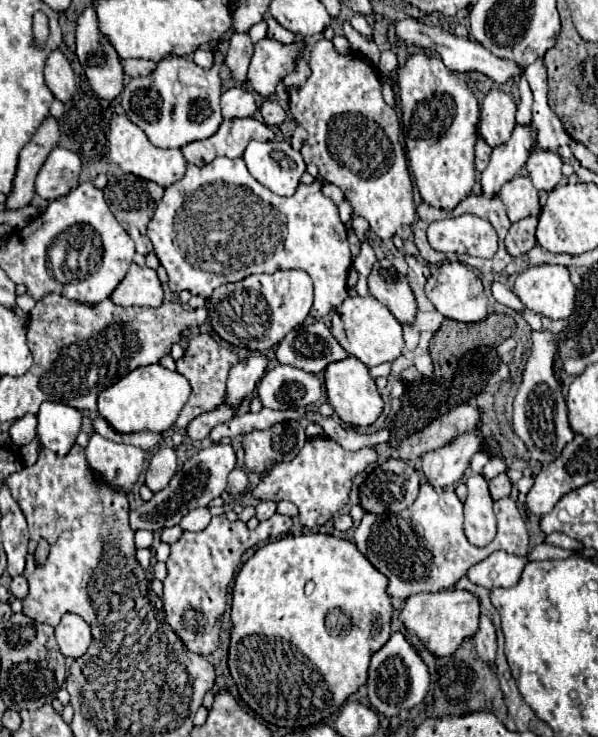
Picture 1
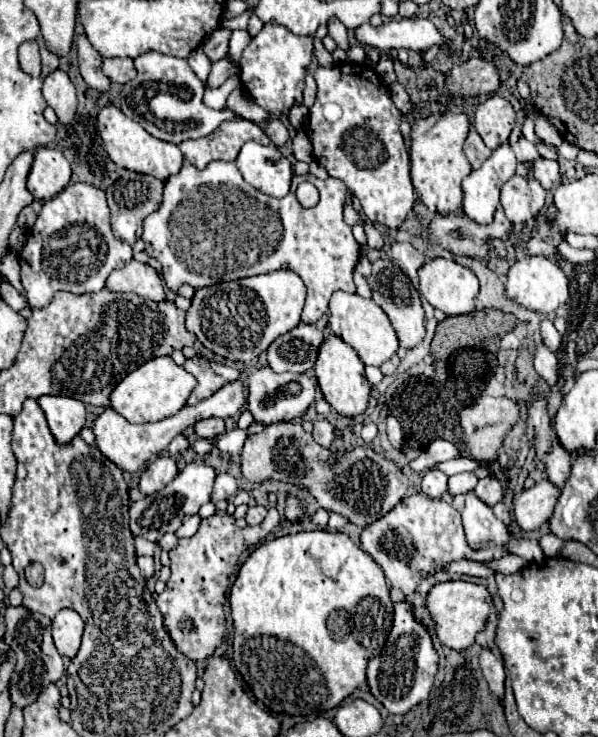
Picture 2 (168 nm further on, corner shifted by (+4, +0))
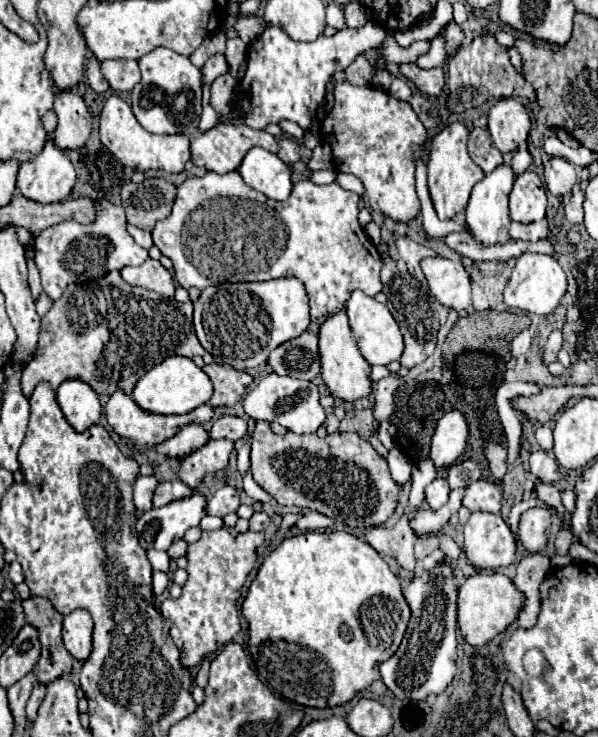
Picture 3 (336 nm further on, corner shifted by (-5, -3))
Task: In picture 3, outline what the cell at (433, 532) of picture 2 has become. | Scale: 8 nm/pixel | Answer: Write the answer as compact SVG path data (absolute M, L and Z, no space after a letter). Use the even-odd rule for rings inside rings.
M429 536L429 538L415 538L415 558L423 560L425 556L429 556L433 550L439 548L439 538L437 536Z

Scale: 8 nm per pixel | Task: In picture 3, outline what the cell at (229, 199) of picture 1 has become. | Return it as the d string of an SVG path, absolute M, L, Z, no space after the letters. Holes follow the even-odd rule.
M237 170L227 174L207 172L201 178L189 178L177 188L177 198L169 218L157 222L153 230L153 242L161 254L173 260L175 280L183 288L215 286L221 282L253 282L275 280L295 276L303 282L309 296L311 316L331 316L339 312L353 290L363 290L367 296L375 296L383 290L379 280L381 256L375 244L357 222L359 196L343 190L337 182L317 186L311 180L301 180L293 186L291 196L285 202L269 200L265 194L249 188Z

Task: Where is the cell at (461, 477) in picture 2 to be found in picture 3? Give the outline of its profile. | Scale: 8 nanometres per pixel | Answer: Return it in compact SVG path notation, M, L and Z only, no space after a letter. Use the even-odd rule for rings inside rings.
M463 488L459 490L451 490L449 500L445 506L441 506L439 510L425 510L419 508L415 512L415 516L409 520L409 526L413 528L413 532L417 536L435 536L439 534L451 520L453 514L457 514L457 510L461 508L461 496L463 496Z

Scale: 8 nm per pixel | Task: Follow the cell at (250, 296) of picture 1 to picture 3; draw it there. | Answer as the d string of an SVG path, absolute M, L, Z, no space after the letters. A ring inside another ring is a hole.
M293 276L269 282L225 282L209 286L195 302L193 326L201 346L213 354L217 364L225 364L235 370L257 368L265 364L271 350L307 330L309 304L305 286Z

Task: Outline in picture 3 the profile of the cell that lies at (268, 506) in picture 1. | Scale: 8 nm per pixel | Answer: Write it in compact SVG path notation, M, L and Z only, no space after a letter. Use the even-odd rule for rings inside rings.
M257 512L257 514L253 514L251 518L249 518L249 530L253 530L253 532L263 532L267 526L269 526L269 516L265 514L265 512Z

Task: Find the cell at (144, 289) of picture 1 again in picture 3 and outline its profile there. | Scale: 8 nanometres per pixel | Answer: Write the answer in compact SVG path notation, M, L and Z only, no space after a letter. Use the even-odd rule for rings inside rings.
M147 258L141 266L127 266L121 270L121 276L127 284L133 286L143 286L147 290L155 290L163 296L173 298L175 294L175 282L169 270L161 266L159 260Z

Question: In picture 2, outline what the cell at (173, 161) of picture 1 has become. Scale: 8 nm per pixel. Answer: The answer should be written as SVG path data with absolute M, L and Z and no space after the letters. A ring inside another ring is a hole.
M112 105L104 107L98 113L98 133L102 137L102 145L108 153L108 157L118 167L124 167L124 169L136 171L136 173L144 173L144 175L152 175L160 181L166 181L168 177L176 175L182 167L184 157L182 157L178 145L166 143L166 141L160 141L160 139L152 137L136 121L132 121L130 117L126 117L120 109L116 109Z

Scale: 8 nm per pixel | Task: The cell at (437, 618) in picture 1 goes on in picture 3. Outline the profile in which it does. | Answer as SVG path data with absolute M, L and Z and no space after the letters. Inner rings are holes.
M475 574L459 588L459 630L471 646L483 646L513 624L525 606L525 594L505 574Z

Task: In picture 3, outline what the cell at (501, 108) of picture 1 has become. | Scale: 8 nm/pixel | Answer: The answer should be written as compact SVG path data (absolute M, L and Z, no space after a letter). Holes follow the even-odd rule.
M515 98L499 100L489 110L489 132L495 146L505 152L515 152L521 142L527 140L531 130L531 118L527 108Z

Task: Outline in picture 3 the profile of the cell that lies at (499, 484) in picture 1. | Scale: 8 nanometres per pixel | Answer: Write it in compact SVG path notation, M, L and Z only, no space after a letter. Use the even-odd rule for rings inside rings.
M487 480L471 482L463 496L463 506L469 508L469 512L491 512L499 514L501 510L501 490Z

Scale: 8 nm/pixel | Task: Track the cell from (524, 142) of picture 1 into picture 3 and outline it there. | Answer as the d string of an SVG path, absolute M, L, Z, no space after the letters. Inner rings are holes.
M501 164L495 168L491 174L487 174L481 182L475 184L467 210L465 210L465 224L469 228L469 234L481 242L483 246L493 246L493 244L505 244L509 240L509 208L507 208L507 196L511 192L515 174L509 164Z

